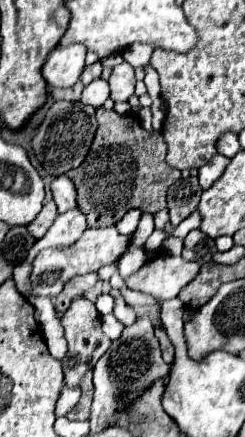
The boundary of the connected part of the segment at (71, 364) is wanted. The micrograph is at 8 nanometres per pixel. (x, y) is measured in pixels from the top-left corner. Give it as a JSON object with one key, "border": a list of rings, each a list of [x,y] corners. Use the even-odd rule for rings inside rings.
{"border":[[[75,298],[69,306],[69,310],[61,316],[61,324],[63,324],[63,330],[65,330],[65,338],[67,338],[67,354],[65,358],[61,360],[63,364],[63,374],[65,374],[65,384],[71,386],[71,388],[79,388],[83,376],[87,370],[91,370],[97,360],[107,352],[111,340],[109,336],[105,336],[105,332],[101,330],[101,318],[99,318],[99,312],[95,308],[93,302],[89,302],[87,298]]]}

